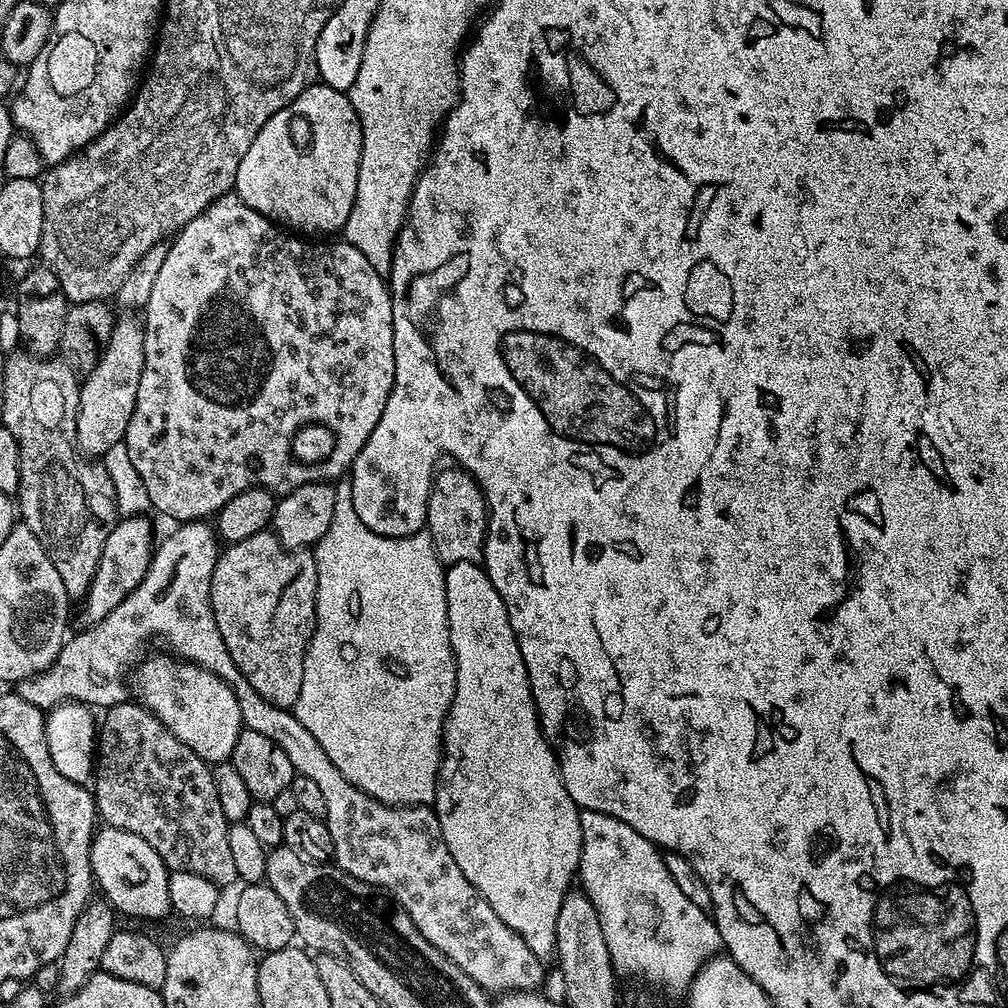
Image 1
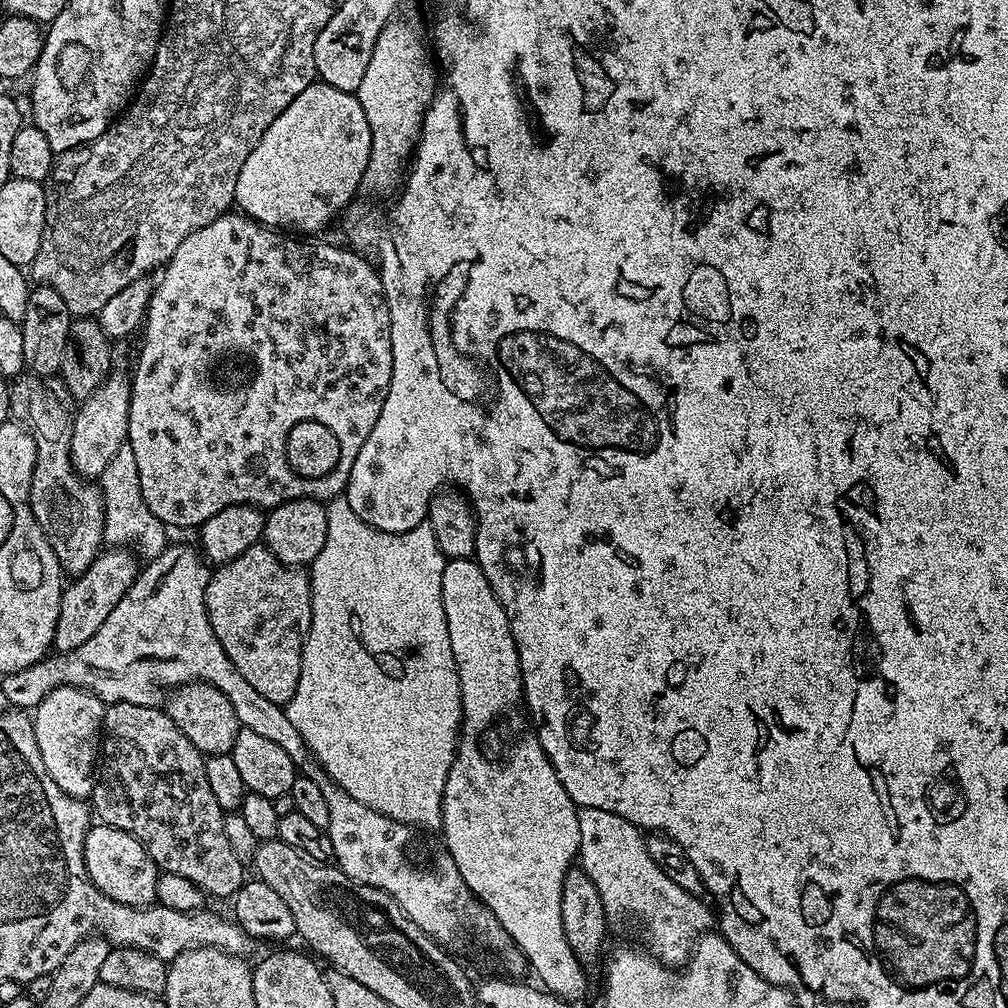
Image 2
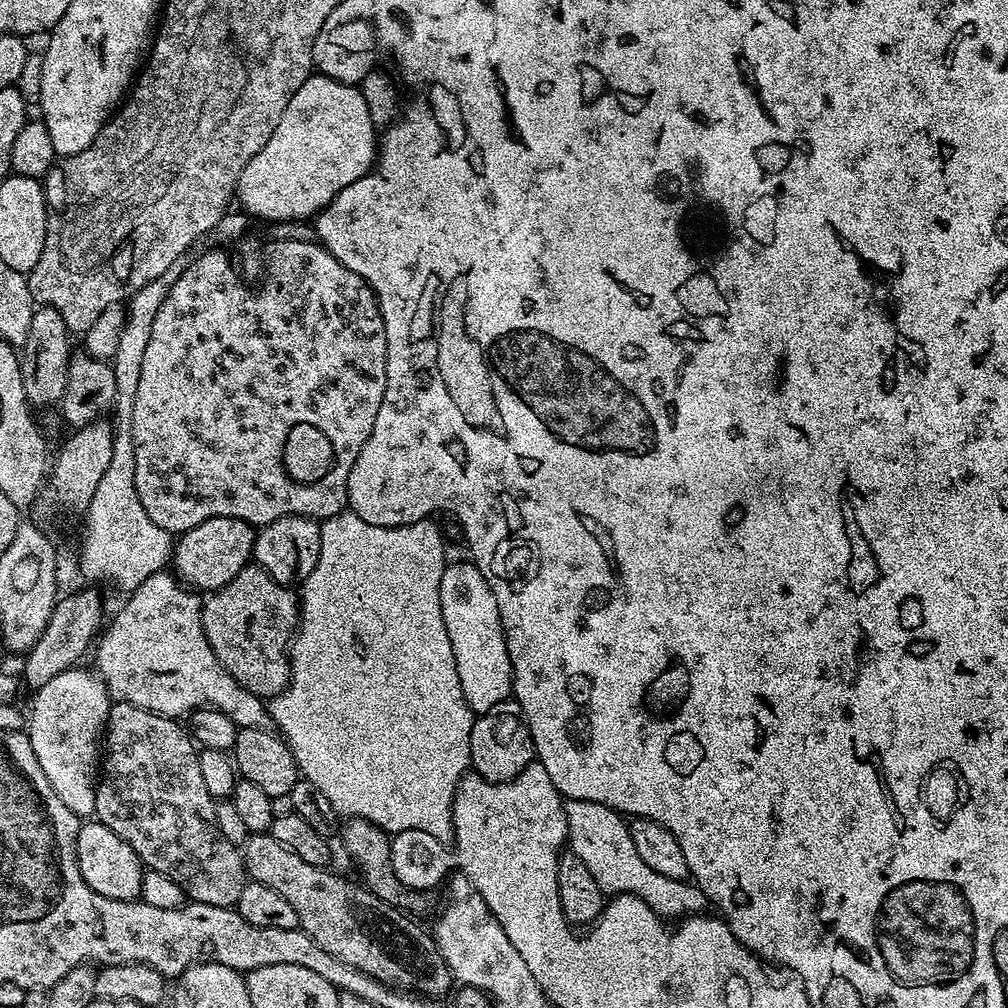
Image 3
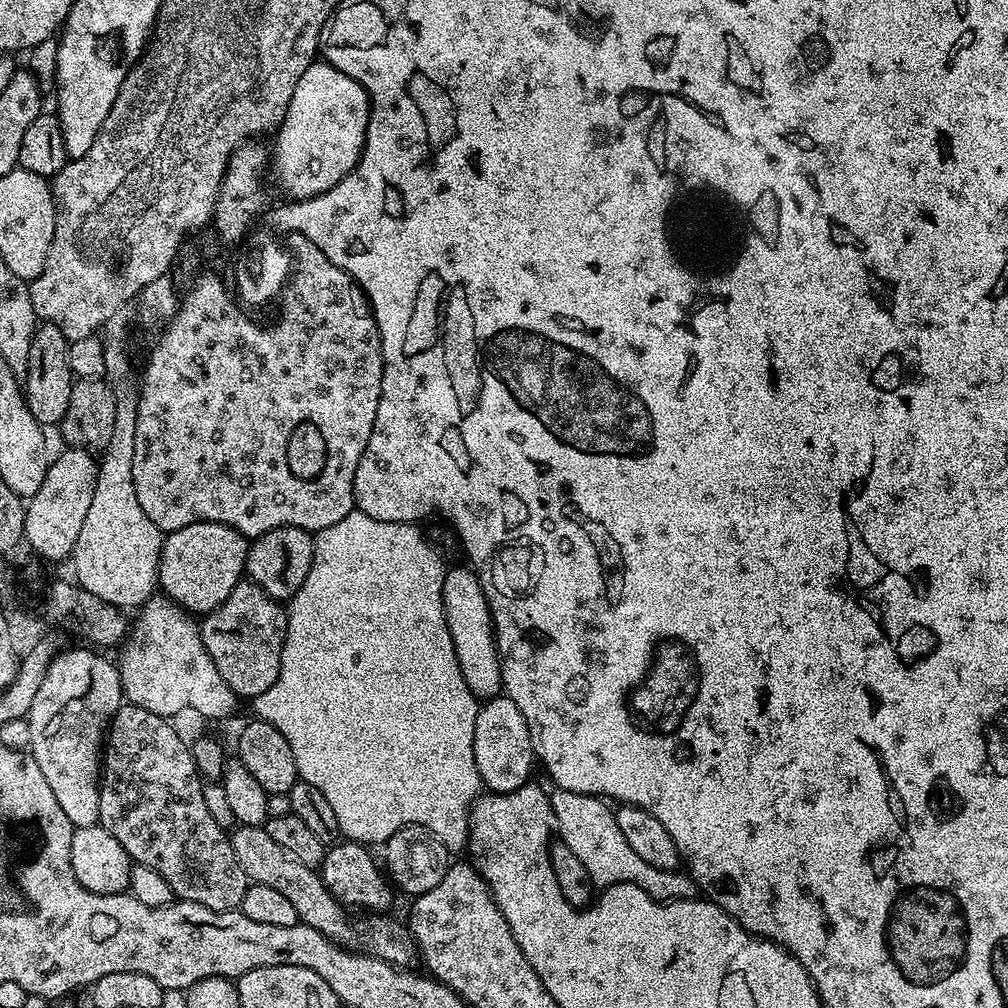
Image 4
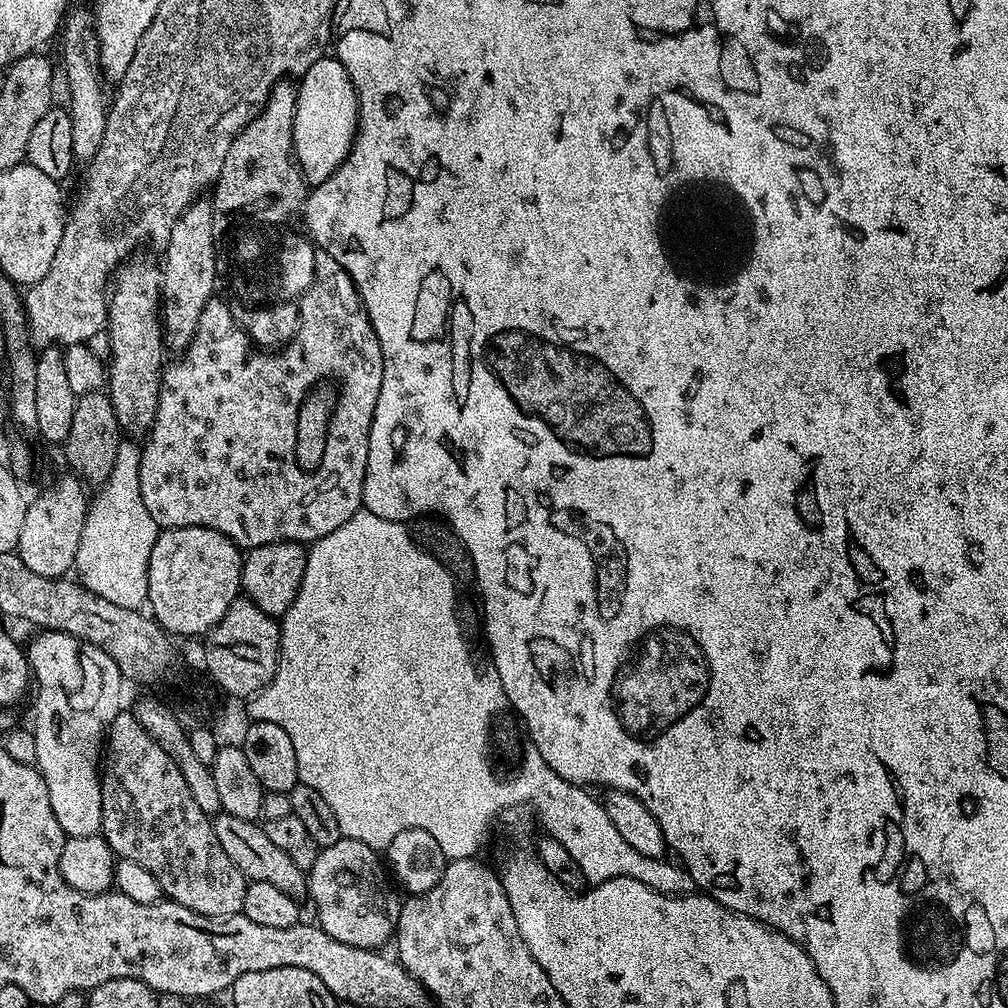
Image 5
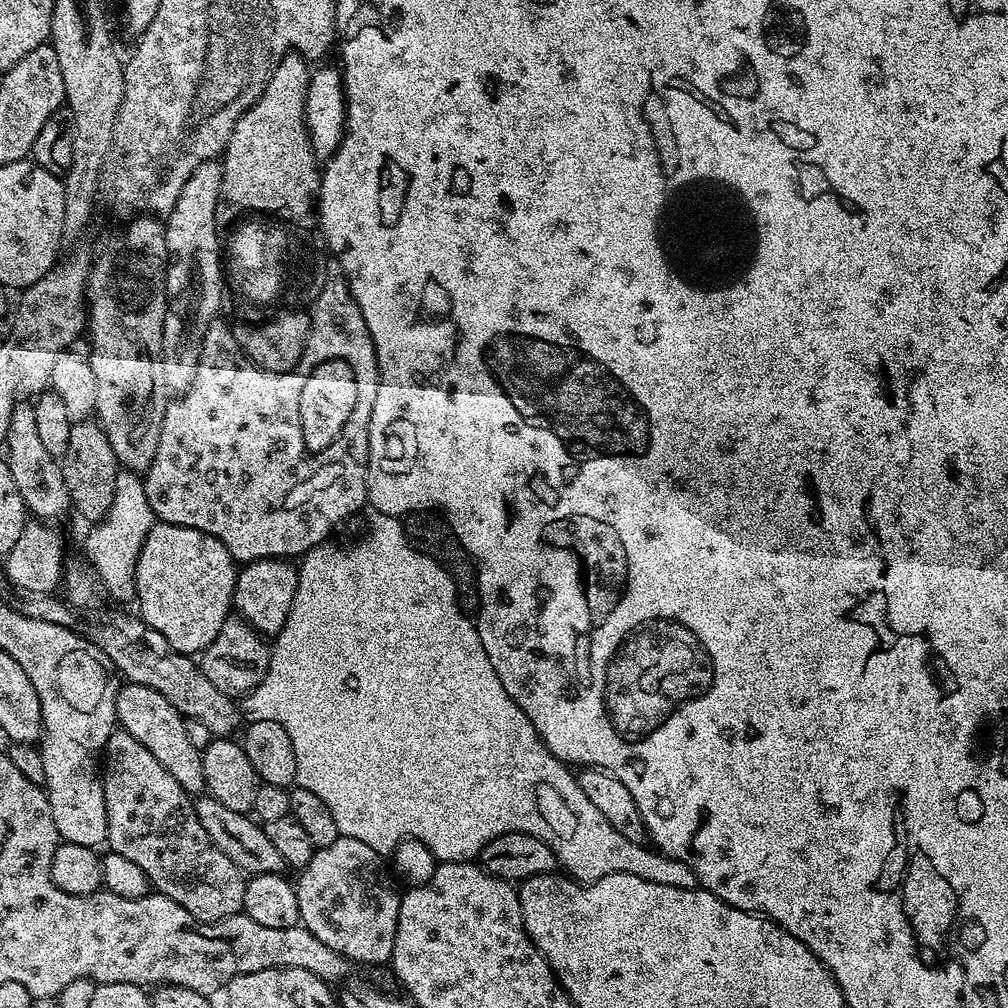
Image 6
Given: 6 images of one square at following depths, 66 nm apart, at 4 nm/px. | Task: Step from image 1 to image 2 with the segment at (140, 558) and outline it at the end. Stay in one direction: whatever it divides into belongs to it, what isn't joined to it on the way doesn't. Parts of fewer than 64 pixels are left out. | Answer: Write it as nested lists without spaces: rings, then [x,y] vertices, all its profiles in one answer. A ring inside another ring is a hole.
[[[109,547],[101,551],[96,561],[80,576],[75,577],[71,581],[72,584],[69,583],[65,587],[62,594],[62,606],[58,610],[58,626],[54,645],[57,653],[63,654],[70,650],[78,650],[78,646],[82,646],[82,642],[87,642],[98,631],[98,626],[106,622],[110,610],[114,610],[118,602],[122,602],[126,590],[130,590],[130,586],[136,580],[138,563],[136,564],[135,559],[137,560],[137,557],[123,547]]]

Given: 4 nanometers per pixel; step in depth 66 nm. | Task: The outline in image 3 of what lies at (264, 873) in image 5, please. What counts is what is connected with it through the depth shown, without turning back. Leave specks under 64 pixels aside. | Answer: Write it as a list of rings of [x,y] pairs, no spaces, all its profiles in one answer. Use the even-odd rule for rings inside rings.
[[[252,834],[242,845],[244,871],[247,879],[253,884],[270,886],[290,902],[290,910],[298,914],[298,927],[326,954],[334,954],[346,966],[354,970],[362,970],[362,974],[370,974],[370,978],[381,980],[384,984],[406,992],[415,992],[429,998],[444,998],[453,991],[452,971],[436,951],[433,941],[409,918],[399,907],[386,903],[378,898],[363,883],[351,884],[340,876],[335,876],[328,868],[315,868],[310,862],[302,862],[294,850],[286,850],[282,842],[278,842],[270,834]]]

